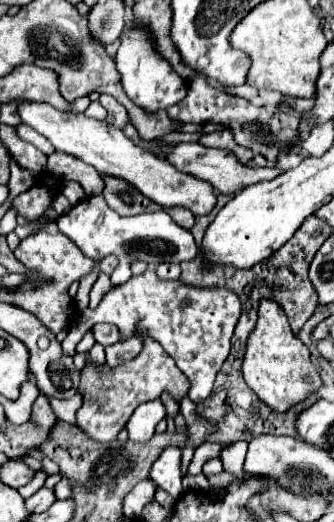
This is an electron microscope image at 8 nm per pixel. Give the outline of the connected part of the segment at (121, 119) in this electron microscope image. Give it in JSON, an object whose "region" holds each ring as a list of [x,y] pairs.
{"region":[[[100,95],[100,103],[102,103],[102,107],[108,111],[106,121],[110,121],[110,125],[122,129],[122,127],[128,123],[126,109],[124,109],[112,95]]]}

